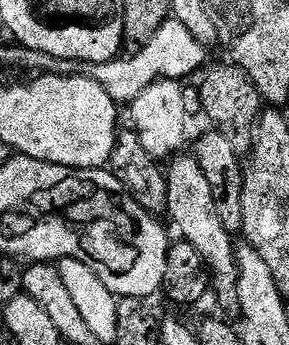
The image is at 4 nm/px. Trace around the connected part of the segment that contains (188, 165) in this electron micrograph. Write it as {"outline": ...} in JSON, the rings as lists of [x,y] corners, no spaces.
{"outline":[[[179,155],[166,166],[165,174],[168,187],[168,205],[166,214],[179,228],[178,236],[188,241],[195,248],[197,255],[207,264],[207,272],[211,274],[211,284],[216,281],[231,281],[231,273],[239,273],[236,238],[221,223],[221,215],[217,215],[217,203],[213,203],[213,187],[205,179],[205,171],[197,163],[193,155]]]}

